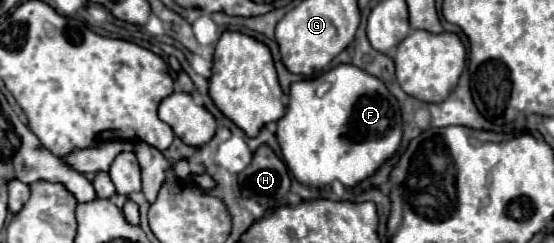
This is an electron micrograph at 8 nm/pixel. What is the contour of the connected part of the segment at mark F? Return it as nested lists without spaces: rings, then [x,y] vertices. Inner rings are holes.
[[[336,65],[318,77],[292,83],[288,97],[290,103],[286,115],[278,121],[276,137],[288,169],[302,185],[330,187],[334,181],[340,181],[344,187],[352,189],[366,177],[372,177],[388,159],[400,151],[404,121],[396,97],[380,79],[372,77],[356,65]]]

